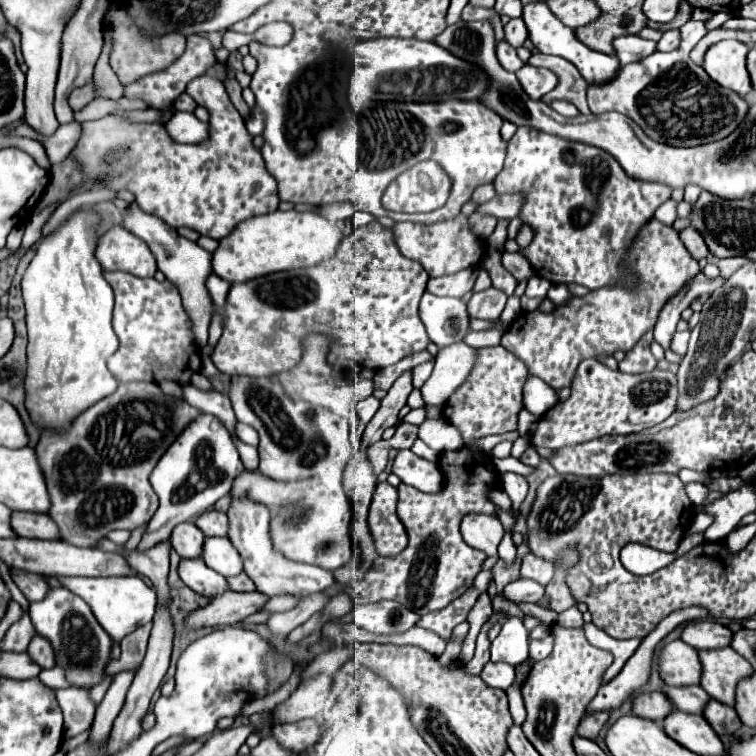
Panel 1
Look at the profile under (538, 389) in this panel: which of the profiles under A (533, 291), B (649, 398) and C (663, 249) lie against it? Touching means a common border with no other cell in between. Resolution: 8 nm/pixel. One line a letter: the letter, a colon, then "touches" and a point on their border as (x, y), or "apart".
A: apart
B: touches (549, 410)
C: touches (544, 381)

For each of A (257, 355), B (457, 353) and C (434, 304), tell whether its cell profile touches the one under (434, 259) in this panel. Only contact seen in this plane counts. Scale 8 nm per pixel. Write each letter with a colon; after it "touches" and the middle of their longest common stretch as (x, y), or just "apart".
A: touches (408, 257)
B: apart
C: apart

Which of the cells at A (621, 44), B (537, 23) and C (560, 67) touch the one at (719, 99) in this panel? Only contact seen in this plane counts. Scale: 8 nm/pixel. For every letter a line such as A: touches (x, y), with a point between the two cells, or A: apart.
A: touches (638, 60)
B: touches (608, 80)
C: touches (586, 99)

